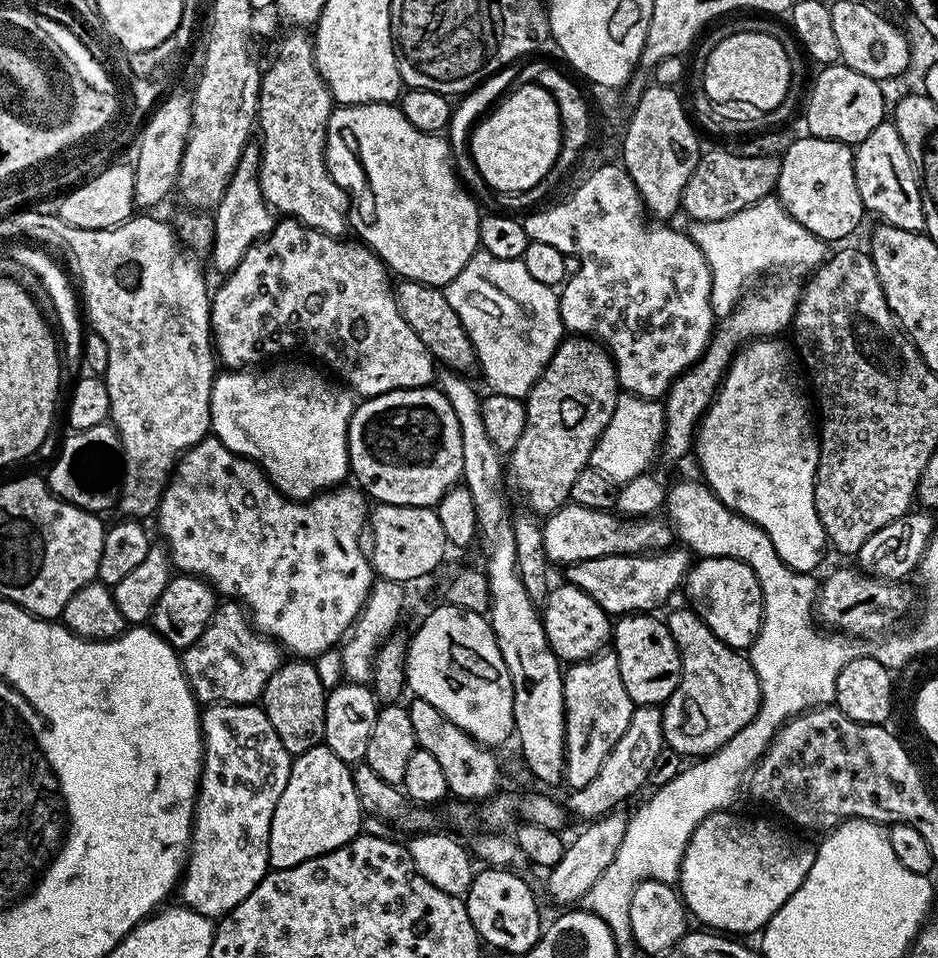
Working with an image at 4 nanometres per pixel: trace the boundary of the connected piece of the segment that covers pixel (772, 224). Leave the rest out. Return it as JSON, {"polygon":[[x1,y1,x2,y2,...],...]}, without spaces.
{"polygon":[[775,195,763,196,758,202,746,206,746,210,732,214,730,218,693,221,689,225,686,228,688,235,702,250,710,266,711,310,713,317,720,320,733,311,749,280,767,269,813,269,824,262,828,252,825,241,794,221]]}

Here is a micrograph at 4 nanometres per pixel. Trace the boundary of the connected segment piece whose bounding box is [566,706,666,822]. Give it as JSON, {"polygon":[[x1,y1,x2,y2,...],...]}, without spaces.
{"polygon":[[636,706,633,707,630,726,622,738,606,754,606,762,594,774,586,786,569,791,566,799,566,808,573,817,576,816,580,822,591,822,600,819,601,816,608,815,609,812,619,809,623,800,628,800,640,787,648,784,650,766,654,763,654,758,658,757,660,751,666,747,664,742,664,713,656,706]]}

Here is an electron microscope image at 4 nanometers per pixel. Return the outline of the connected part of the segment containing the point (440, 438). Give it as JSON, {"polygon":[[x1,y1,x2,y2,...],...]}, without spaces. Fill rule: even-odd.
{"polygon":[[439,387,403,388,402,390,387,392,381,396,369,396,361,399,359,403,353,407,352,417,348,423,348,467,354,480,356,476,357,481,355,480,355,483,359,485,373,501,382,504,430,508,435,506,451,488,457,487,457,485,461,483,464,475,464,471,462,470,462,430,458,430,458,418,454,414,450,402,444,397]]}

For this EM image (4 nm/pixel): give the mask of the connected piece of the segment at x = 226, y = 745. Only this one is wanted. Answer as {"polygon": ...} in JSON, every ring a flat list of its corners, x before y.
{"polygon":[[210,704,200,713,200,735,204,737,204,762,200,769,200,786,196,790,196,806,192,814,192,842,188,846,186,871,178,884,178,896,187,907,198,914,209,918,220,918,237,908,242,901,268,875,268,843,270,842,270,818,274,818,274,806,278,806,278,798,282,798,282,790,286,790,286,778,290,778,290,770,294,757,282,746,278,734,271,725,270,718,263,708,256,704]]}

